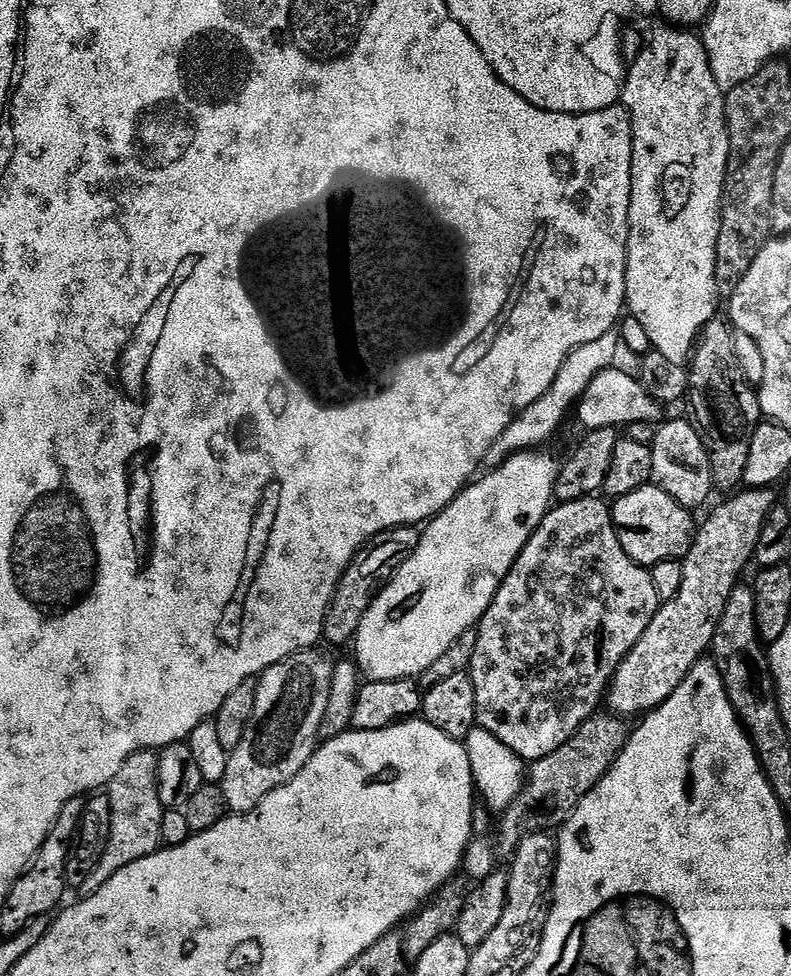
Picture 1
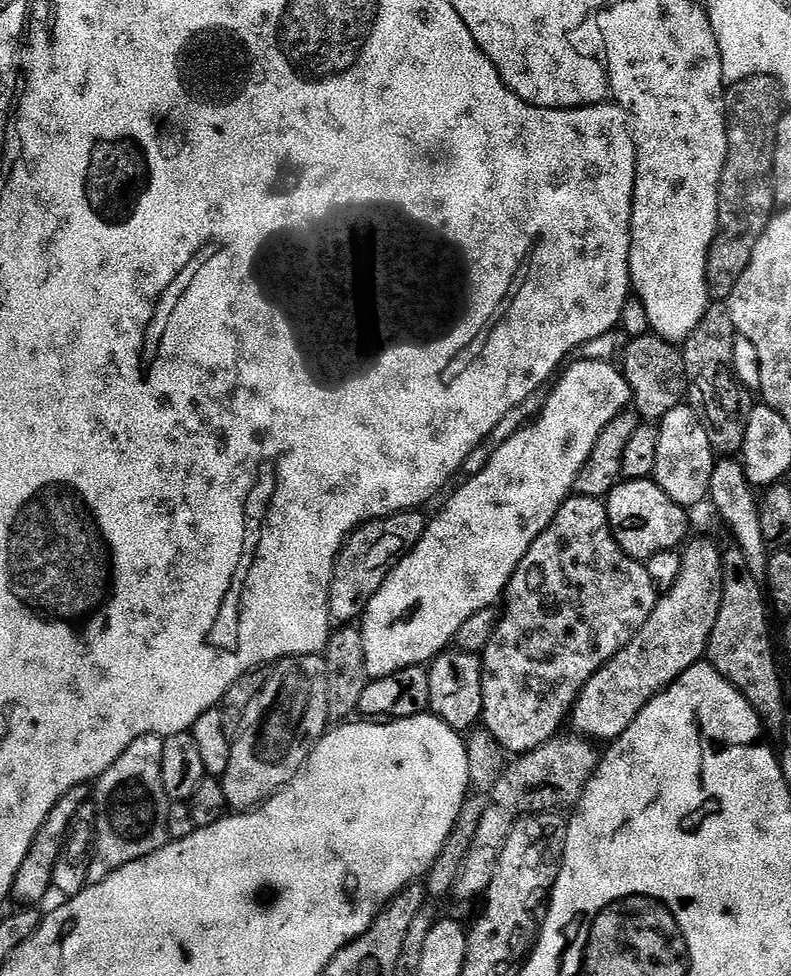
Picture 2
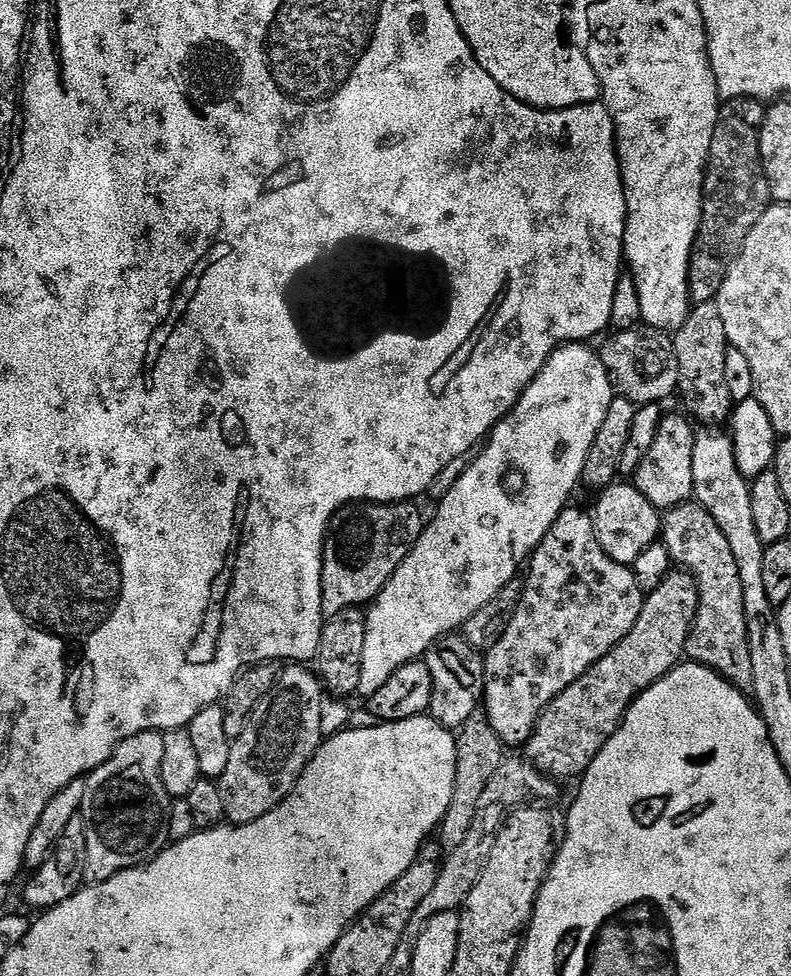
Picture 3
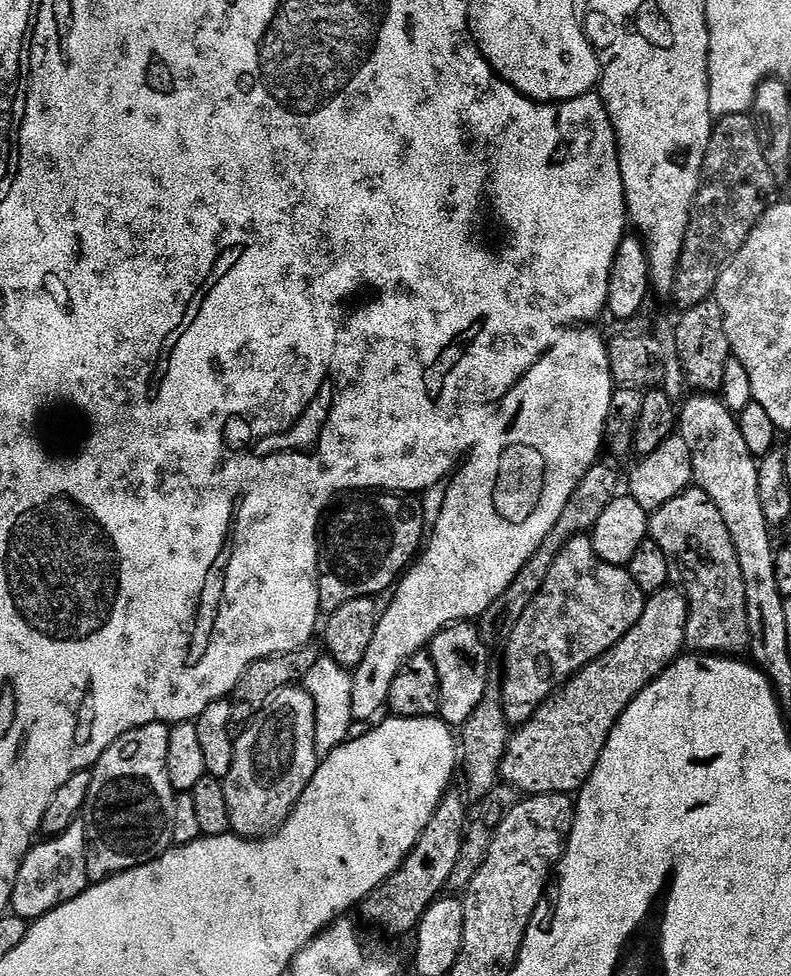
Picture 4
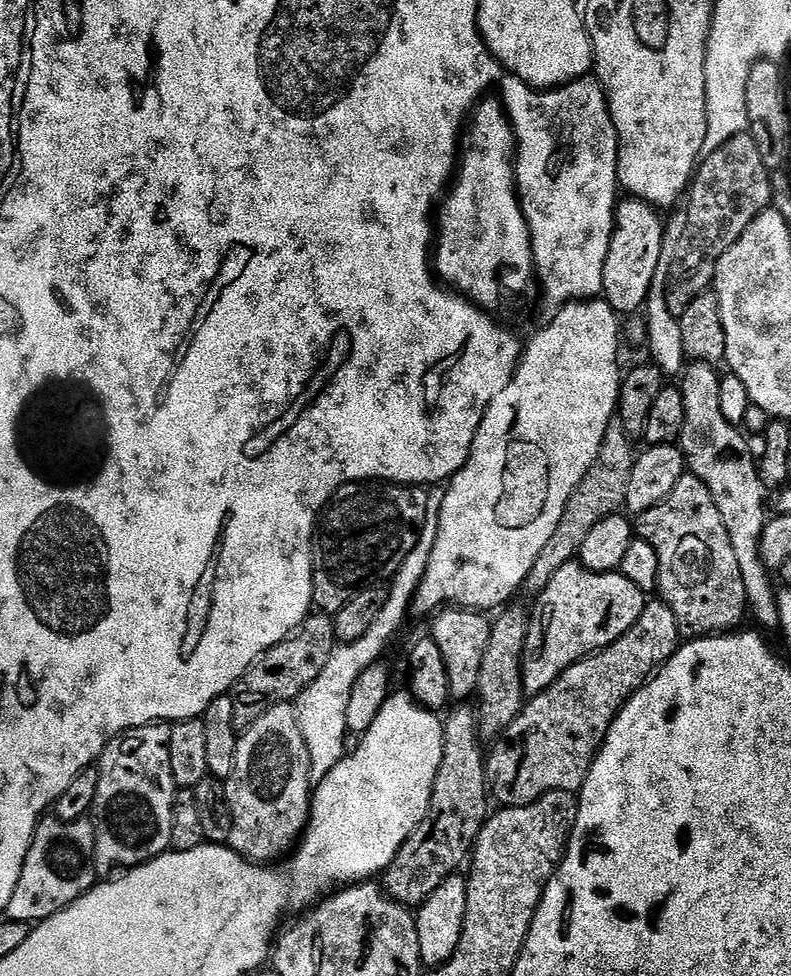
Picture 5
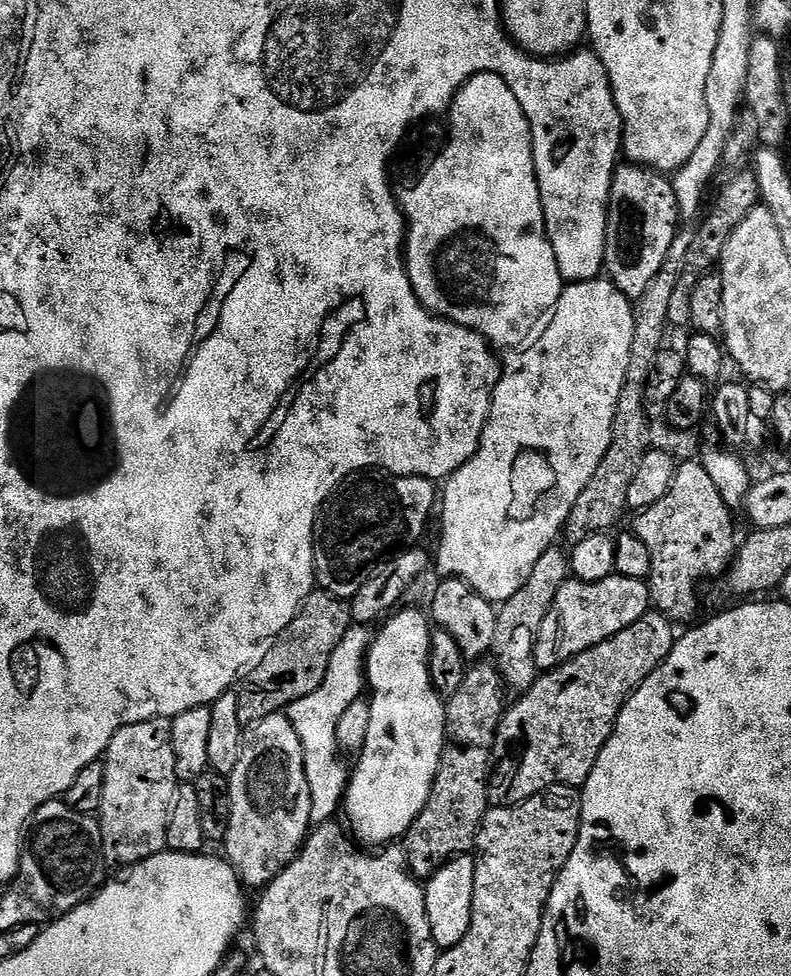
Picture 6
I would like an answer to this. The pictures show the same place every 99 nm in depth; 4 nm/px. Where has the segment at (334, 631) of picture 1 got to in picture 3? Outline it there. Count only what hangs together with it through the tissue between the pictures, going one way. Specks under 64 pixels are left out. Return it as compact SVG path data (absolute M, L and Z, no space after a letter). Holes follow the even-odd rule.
M362 502L362 516L354 514L352 506L352 518L346 520L346 516L332 517L331 528L342 528L334 540L325 539L324 542L324 565L322 566L322 610L325 617L331 618L342 614L347 608L364 608L371 605L378 593L390 582L394 570L402 566L402 562L410 554L410 550L418 542L418 538L424 533L426 516L416 509L417 505L412 502L390 504L390 522L370 522L374 520L374 512L370 512L370 503Z

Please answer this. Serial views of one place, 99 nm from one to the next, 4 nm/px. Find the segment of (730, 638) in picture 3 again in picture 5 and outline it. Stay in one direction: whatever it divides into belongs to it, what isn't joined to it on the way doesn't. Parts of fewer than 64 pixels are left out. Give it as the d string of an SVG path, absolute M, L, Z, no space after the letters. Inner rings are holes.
M691 474L678 478L678 486L670 490L670 494L661 504L635 517L634 532L639 539L650 542L650 546L654 546L658 554L658 596L670 606L670 610L674 610L681 637L699 638L727 634L743 625L740 623L743 622L744 615L749 615L750 609L739 562L718 506L702 480Z

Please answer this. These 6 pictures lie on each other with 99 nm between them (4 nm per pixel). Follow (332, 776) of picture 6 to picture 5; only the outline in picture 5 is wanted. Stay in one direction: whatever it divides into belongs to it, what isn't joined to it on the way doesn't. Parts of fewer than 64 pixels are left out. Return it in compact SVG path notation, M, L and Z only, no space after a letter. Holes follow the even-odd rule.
M436 486L428 492L428 505L426 506L426 522L418 546L410 550L410 558L402 562L402 566L390 581L388 597L378 610L378 618L362 638L349 644L340 644L330 654L330 662L326 662L322 674L310 682L306 691L294 702L298 726L302 730L302 738L306 738L306 750L310 754L313 781L321 782L338 766L338 762L346 755L344 739L350 736L348 730L348 707L354 690L354 682L362 678L362 674L381 659L380 655L388 648L388 643L400 632L404 619L414 608L416 591L426 574L426 566L430 562L430 554L434 550L434 538L438 538L438 518L442 514L442 502L446 498L446 487Z

